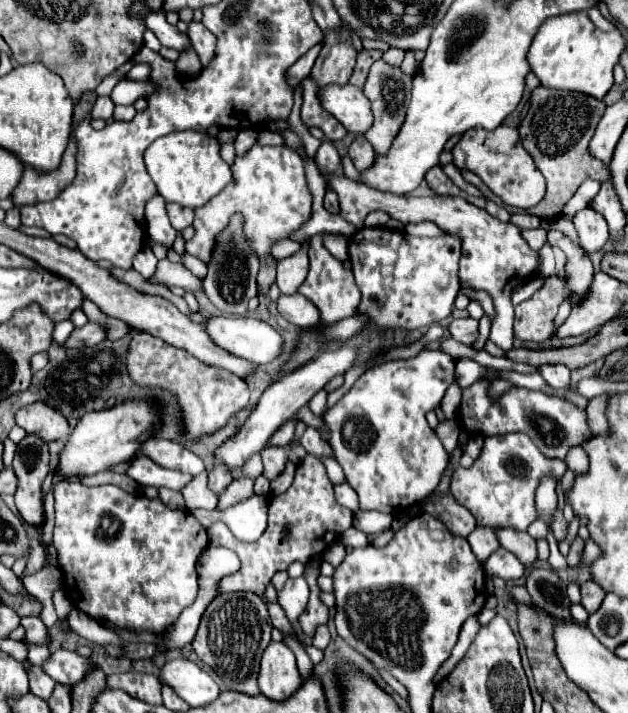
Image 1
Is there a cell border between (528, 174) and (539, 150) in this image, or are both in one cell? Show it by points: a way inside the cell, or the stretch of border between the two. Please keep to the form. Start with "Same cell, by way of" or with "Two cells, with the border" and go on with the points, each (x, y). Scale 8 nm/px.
Two cells, with the border (519, 132), (522, 133), (521, 140), (524, 149), (528, 151), (530, 157), (534, 160), (535, 166), (542, 172), (543, 178), (545, 178), (544, 197)

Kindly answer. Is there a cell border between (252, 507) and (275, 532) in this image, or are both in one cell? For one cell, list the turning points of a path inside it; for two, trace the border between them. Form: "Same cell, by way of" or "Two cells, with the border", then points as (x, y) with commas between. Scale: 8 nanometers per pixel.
Two cells, with the border (207, 528), (211, 527), (214, 523), (222, 522), (228, 526), (234, 537), (237, 537), (240, 541), (254, 542), (258, 540), (267, 527), (268, 497)

